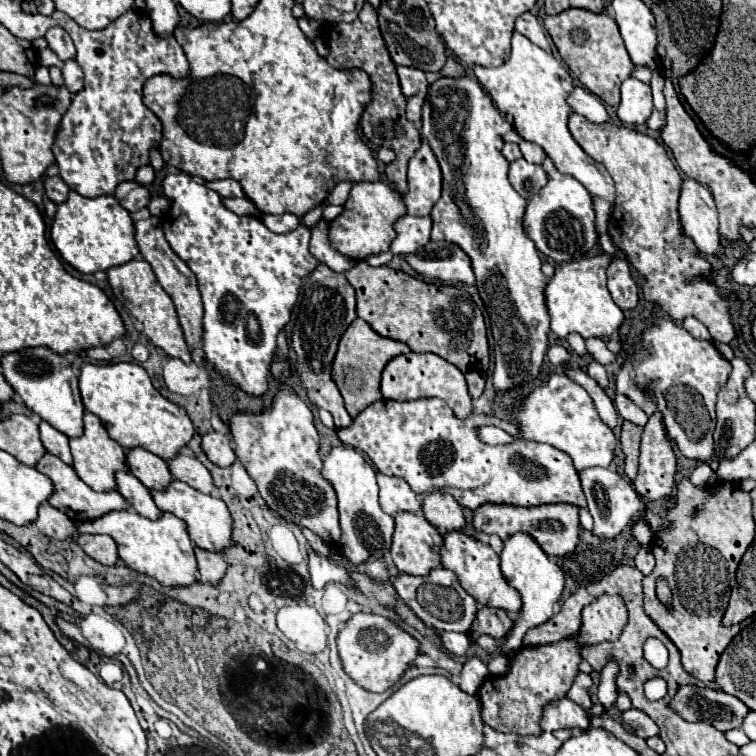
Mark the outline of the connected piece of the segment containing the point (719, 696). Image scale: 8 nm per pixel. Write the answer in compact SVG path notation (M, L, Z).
M681 686L671 700L671 708L687 722L709 722L721 732L739 728L747 712L751 712L739 698L699 686Z

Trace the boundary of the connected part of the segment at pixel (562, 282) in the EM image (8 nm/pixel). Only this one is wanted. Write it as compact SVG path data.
M603 254L585 260L565 262L555 270L545 288L545 300L551 316L551 330L557 334L557 338L565 340L569 332L579 332L583 338L609 338L613 332L619 330L625 316L607 290L607 276L603 266L607 266L609 260L611 258Z

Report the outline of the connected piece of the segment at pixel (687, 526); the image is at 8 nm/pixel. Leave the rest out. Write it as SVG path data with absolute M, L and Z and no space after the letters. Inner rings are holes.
M683 478L677 484L677 506L663 520L669 522L669 530L667 528L661 530L657 540L655 540L655 548L651 548L657 564L655 564L653 572L647 574L643 580L643 594L645 594L643 606L645 606L647 616L679 648L683 668L691 676L695 676L697 680L709 682L715 678L715 666L717 666L719 656L729 646L733 636L741 630L739 626L723 628L721 618L723 618L723 612L727 610L727 604L729 604L731 578L735 576L739 560L755 536L755 522L751 516L751 498L741 488L735 488L733 482L719 482L717 490L713 494L709 494L707 486L695 486L689 478ZM657 578L667 580L667 586L669 586L671 598L673 598L673 612L657 598L657 592L655 592Z

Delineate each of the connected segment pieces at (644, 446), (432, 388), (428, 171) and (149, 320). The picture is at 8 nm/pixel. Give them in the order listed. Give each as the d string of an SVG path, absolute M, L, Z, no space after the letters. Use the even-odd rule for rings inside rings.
M655 410L643 430L635 490L649 500L667 498L673 490L675 474L677 458L673 452L673 444L665 430L661 412Z
M407 352L391 358L381 376L381 392L383 398L399 400L399 402L437 396L449 404L449 408L455 412L457 418L467 418L471 414L471 396L467 392L467 382L463 372L451 362L431 352L423 352L423 354Z
M423 140L421 148L409 160L407 176L409 176L409 190L403 196L407 214L427 216L435 206L435 202L441 198L441 182L443 182L439 162L427 140Z
M135 258L135 260L129 260L121 266L109 268L107 278L109 278L109 284L111 284L111 290L113 290L115 298L119 298L125 304L125 308L131 312L131 316L135 316L143 324L143 334L157 348L165 350L167 356L181 358L183 362L189 364L191 356L189 356L189 350L187 350L187 344L185 344L185 338L183 338L183 330L181 330L179 320L177 320L173 300L163 290L163 286L157 282L151 264L143 258Z

